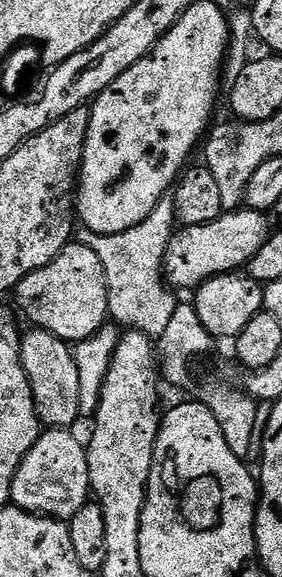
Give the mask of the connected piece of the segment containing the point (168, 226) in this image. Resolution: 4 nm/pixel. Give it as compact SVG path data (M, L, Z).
M167 194L151 210L151 214L139 226L123 230L119 234L95 234L85 230L79 242L87 250L99 254L109 287L109 314L122 329L141 332L150 338L160 338L170 323L178 306L178 297L167 287L163 279L165 255L173 241L177 215L173 213L173 197Z

